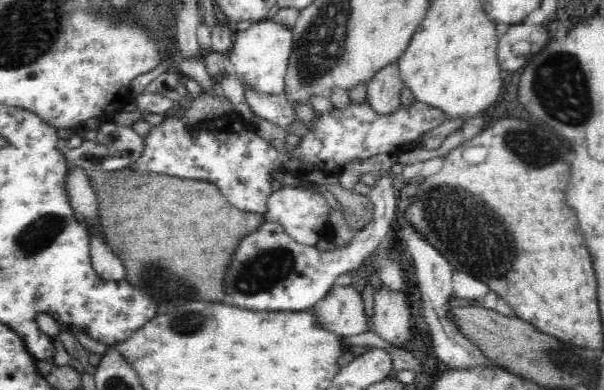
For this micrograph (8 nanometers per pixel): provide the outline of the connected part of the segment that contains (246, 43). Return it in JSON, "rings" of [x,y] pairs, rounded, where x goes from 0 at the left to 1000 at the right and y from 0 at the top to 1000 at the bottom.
{"rings":[[[449,49],[419,59],[411,74],[387,85],[379,167],[401,218],[422,236],[465,244],[470,236],[475,167],[485,118],[483,74]]]}

